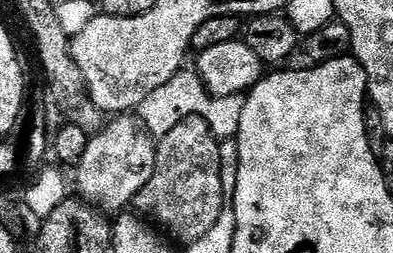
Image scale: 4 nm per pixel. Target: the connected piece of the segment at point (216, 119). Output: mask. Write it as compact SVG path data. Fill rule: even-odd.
M184 68L173 76L173 80L169 80L169 84L161 84L161 87L153 92L153 99L157 100L157 103L159 102L159 111L155 114L155 130L153 129L156 139L164 138L169 132L173 132L175 125L189 116L197 116L207 121L216 138L223 140L219 146L223 165L221 184L224 191L234 192L237 188L237 170L240 167L239 141L235 137L238 135L241 124L244 95L215 98L205 88L205 84L194 69ZM226 138L231 138L231 140L226 141Z

